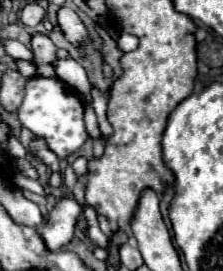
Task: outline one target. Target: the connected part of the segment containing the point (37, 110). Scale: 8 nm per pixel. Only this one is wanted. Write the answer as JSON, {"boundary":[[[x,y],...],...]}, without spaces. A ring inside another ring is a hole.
{"boundary":[[[39,75],[29,79],[25,87],[25,99],[17,109],[17,117],[21,125],[27,127],[35,137],[43,139],[59,159],[69,157],[87,141],[83,113],[85,113],[83,99],[77,93],[73,93],[61,79],[39,77]]]}

